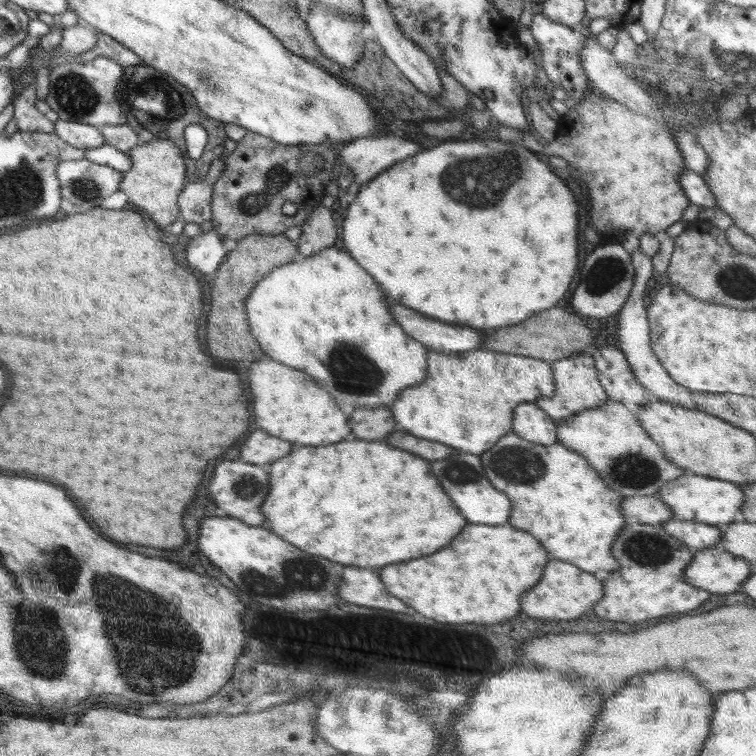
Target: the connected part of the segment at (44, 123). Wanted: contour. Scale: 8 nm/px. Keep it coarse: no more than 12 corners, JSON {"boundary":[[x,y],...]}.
{"boundary":[[36,85],[14,98],[18,131],[54,131],[35,107]]}

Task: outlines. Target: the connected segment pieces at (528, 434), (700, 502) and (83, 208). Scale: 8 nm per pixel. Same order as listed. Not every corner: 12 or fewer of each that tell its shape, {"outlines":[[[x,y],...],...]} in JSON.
{"outlines":[[[532,401],[514,409],[511,432],[557,441],[558,423]],[[687,473],[657,492],[675,519],[727,526],[744,504],[728,480]],[[60,162],[62,210],[84,213],[120,189],[122,171]]]}

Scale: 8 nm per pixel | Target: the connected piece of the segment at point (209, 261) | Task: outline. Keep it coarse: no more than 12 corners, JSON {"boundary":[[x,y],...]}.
{"boundary":[[212,229],[190,239],[186,264],[214,275],[231,245]]}

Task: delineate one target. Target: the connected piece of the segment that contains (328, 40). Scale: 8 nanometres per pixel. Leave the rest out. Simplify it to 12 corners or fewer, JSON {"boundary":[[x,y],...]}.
{"boundary":[[314,3],[305,21],[333,62],[352,68],[368,43],[366,21]]}

